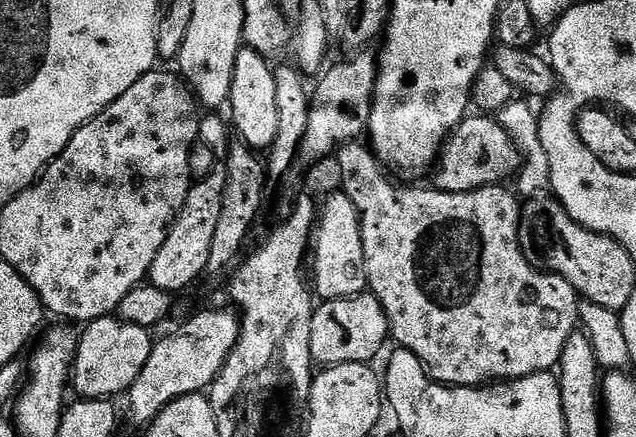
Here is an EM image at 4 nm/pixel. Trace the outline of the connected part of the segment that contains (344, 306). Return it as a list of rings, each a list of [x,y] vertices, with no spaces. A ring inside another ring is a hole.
[[[365,293],[356,295],[353,299],[330,299],[321,302],[312,312],[312,328],[310,329],[310,349],[313,360],[321,364],[334,363],[366,363],[371,364],[372,358],[384,347],[384,342],[389,342],[390,332],[388,318],[382,305],[376,300],[375,295]]]

